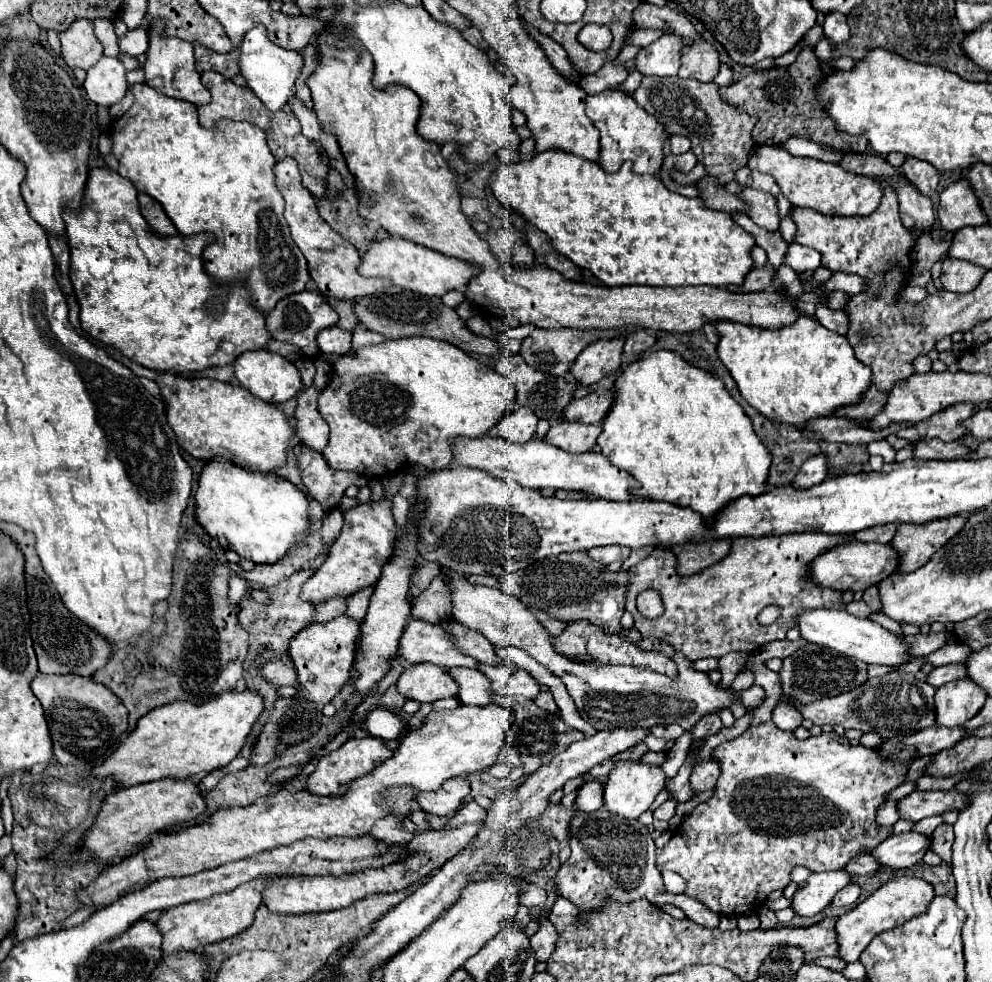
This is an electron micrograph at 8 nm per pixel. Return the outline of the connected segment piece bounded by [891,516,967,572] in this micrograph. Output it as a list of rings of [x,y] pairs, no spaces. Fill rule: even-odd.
[[[951,516],[925,524],[901,524],[891,546],[901,554],[899,572],[913,572],[929,562],[929,558],[947,544],[965,526],[967,516]]]

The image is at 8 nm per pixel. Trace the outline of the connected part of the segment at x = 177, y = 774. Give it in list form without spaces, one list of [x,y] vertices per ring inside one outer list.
[[[229,690],[203,704],[173,702],[169,706],[153,708],[137,722],[137,728],[119,744],[119,748],[105,758],[101,766],[91,770],[91,774],[99,780],[111,778],[119,788],[129,788],[149,780],[187,780],[197,774],[213,772],[229,764],[241,752],[245,736],[261,712],[263,698],[249,690]]]

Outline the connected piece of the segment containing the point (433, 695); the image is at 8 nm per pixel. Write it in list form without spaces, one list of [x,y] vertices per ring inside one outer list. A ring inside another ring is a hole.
[[[417,664],[407,668],[399,678],[397,688],[399,694],[407,700],[429,704],[441,698],[457,696],[457,684],[453,682],[453,678],[445,676],[445,668],[433,664]]]

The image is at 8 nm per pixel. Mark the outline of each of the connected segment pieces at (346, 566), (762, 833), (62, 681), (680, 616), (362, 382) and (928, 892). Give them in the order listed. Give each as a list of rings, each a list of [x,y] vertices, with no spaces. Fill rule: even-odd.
[[[391,500],[365,502],[345,512],[345,526],[341,536],[333,542],[327,560],[301,588],[301,598],[305,602],[327,602],[331,598],[351,596],[367,586],[373,586],[381,576],[381,568],[393,554],[397,534],[395,520],[391,514]]]
[[[765,722],[761,726],[751,726],[745,730],[745,734],[741,734],[739,738],[735,740],[729,740],[729,742],[723,742],[721,746],[717,746],[713,750],[713,758],[717,758],[721,762],[721,776],[719,776],[719,782],[717,782],[717,788],[715,788],[715,796],[711,800],[707,800],[705,804],[699,804],[697,810],[693,810],[679,826],[677,834],[669,840],[669,844],[661,850],[657,850],[657,868],[659,870],[673,870],[677,872],[687,888],[685,888],[685,894],[689,898],[695,898],[699,902],[703,902],[709,910],[717,912],[717,914],[725,914],[725,916],[739,916],[739,912],[743,910],[755,910],[759,908],[767,896],[775,890],[785,890],[785,886],[789,884],[789,874],[795,866],[805,866],[809,868],[811,872],[825,872],[825,870],[841,870],[849,858],[861,854],[863,850],[873,850],[877,844],[881,844],[885,838],[891,836],[891,826],[879,826],[875,822],[875,814],[877,814],[877,808],[881,804],[885,804],[885,798],[887,794],[897,788],[899,784],[905,782],[905,776],[907,776],[907,770],[909,770],[909,762],[907,766],[905,764],[899,764],[899,762],[891,762],[891,760],[883,760],[879,756],[877,750],[869,750],[869,748],[863,748],[861,744],[859,746],[851,746],[849,740],[845,736],[839,736],[835,732],[823,732],[821,736],[811,736],[807,740],[797,740],[793,734],[785,734],[783,730],[777,730],[777,726],[773,726],[773,722]],[[753,786],[753,790],[763,790],[761,796],[765,798],[759,798],[759,794],[753,794],[749,792],[749,788]]]
[[[37,672],[31,690],[45,710],[45,720],[53,740],[53,756],[59,764],[87,764],[95,756],[97,746],[105,740],[119,740],[127,730],[127,708],[107,686],[93,682],[91,678]]]
[[[809,530],[761,538],[743,536],[733,540],[729,554],[721,562],[689,578],[677,578],[673,554],[669,554],[669,548],[655,548],[645,560],[629,570],[627,610],[633,614],[635,628],[643,634],[643,638],[661,638],[677,652],[683,652],[689,660],[721,658],[727,652],[753,654],[767,642],[783,640],[785,632],[789,626],[795,626],[795,620],[801,612],[815,608],[845,608],[841,602],[841,592],[825,586],[813,586],[813,582],[807,582],[807,572],[809,564],[819,554],[851,540],[853,538],[845,534]],[[647,588],[657,590],[665,604],[665,614],[655,620],[641,616],[635,606],[637,594]],[[769,604],[779,606],[781,616],[773,624],[761,626],[757,622],[757,614]]]
[[[413,336],[385,340],[379,346],[363,346],[357,352],[345,354],[333,366],[333,376],[319,396],[319,412],[329,424],[329,442],[323,456],[331,468],[363,476],[385,476],[409,464],[421,464],[427,470],[443,470],[451,464],[453,438],[485,436],[497,420],[513,410],[513,404],[515,386],[505,376],[449,342]]]
[[[895,878],[895,880],[885,882],[867,900],[863,900],[851,912],[837,918],[835,932],[837,932],[839,958],[843,962],[847,962],[847,964],[855,962],[877,934],[887,932],[887,930],[891,930],[895,926],[901,926],[907,920],[923,914],[929,908],[929,902],[933,898],[935,898],[933,886],[929,886],[927,882],[923,882],[919,878]]]

